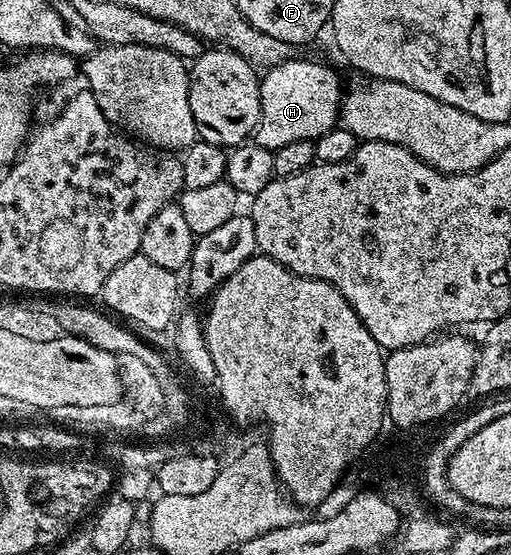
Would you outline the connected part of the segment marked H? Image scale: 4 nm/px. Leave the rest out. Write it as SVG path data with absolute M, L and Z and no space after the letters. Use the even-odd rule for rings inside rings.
M282 60L260 78L261 119L255 129L256 144L274 150L296 141L313 141L331 131L339 121L341 81L317 61Z

